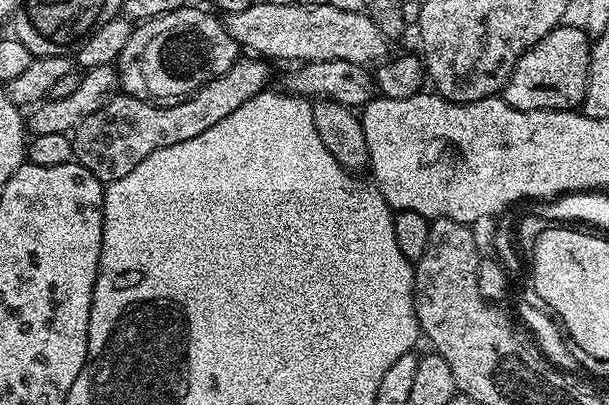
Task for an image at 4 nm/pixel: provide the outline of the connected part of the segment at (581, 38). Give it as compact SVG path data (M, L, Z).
M562 25L555 28L519 57L511 77L505 82L505 102L520 111L556 111L584 104L589 84L591 39L578 27Z

